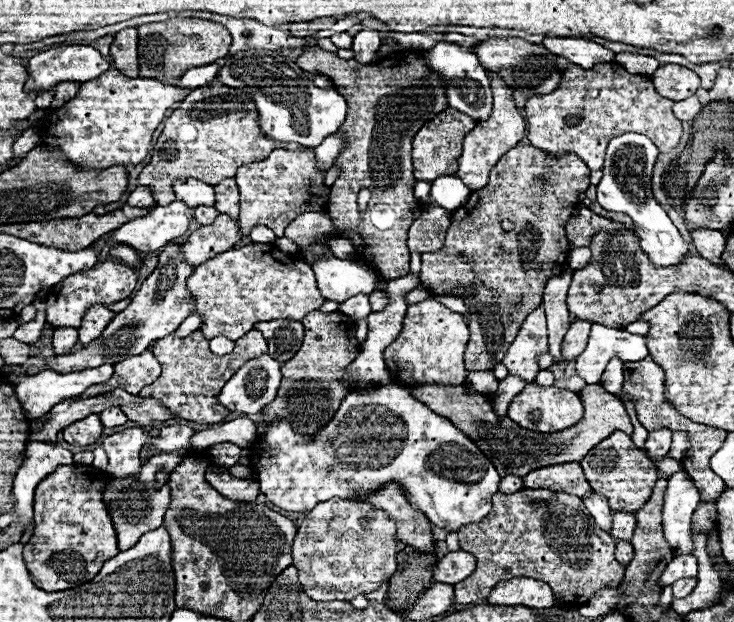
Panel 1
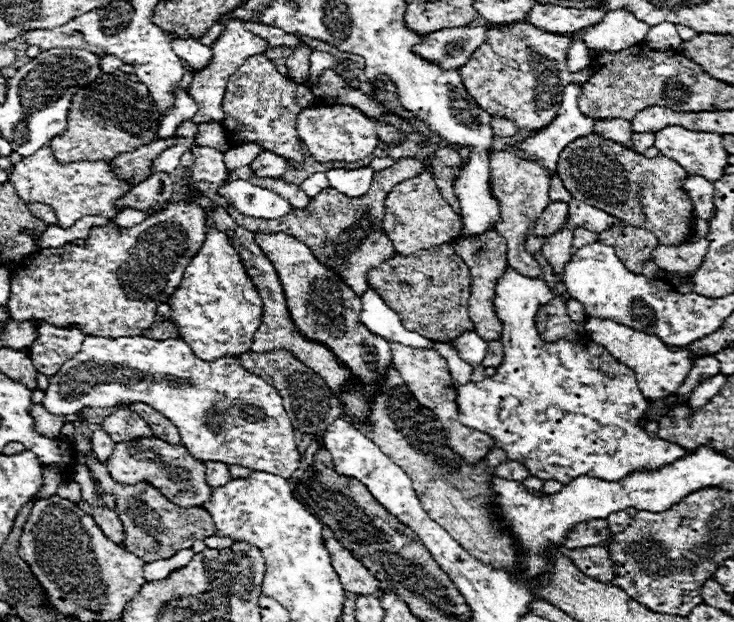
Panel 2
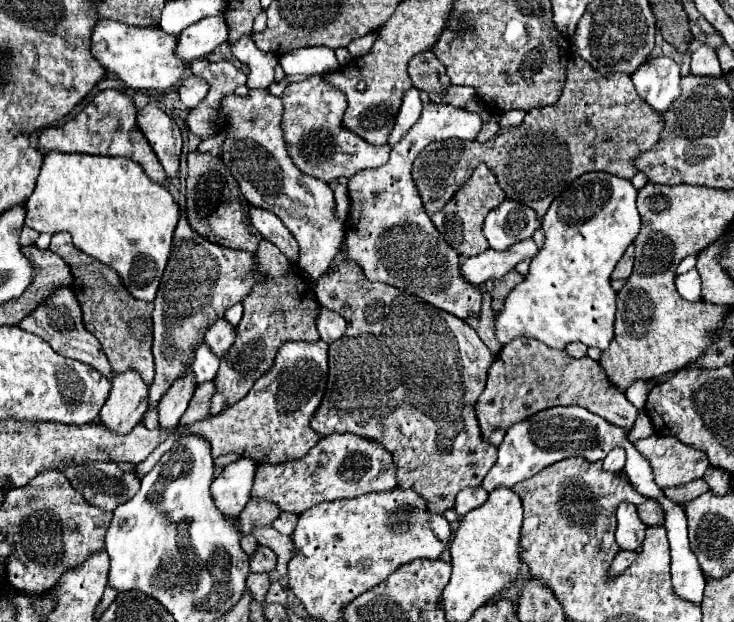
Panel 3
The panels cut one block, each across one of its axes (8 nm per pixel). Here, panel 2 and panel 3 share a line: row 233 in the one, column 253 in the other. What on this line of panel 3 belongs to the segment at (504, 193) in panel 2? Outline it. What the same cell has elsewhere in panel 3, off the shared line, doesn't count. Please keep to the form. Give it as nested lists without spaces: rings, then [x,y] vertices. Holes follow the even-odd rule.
[[[252,498],[252,500],[246,504],[246,508],[240,512],[240,516],[238,516],[236,520],[238,520],[238,524],[240,524],[242,536],[248,536],[248,534],[252,534],[252,530],[254,530],[256,526],[272,526],[278,516],[280,516],[278,504],[268,502],[268,500]]]

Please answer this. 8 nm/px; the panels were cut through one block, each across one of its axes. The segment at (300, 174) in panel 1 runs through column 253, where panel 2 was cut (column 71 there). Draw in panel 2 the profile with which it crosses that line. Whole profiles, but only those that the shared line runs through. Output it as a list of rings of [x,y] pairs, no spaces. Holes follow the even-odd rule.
[[[48,146],[16,162],[10,170],[8,180],[12,182],[12,186],[16,186],[16,194],[20,194],[20,198],[26,204],[42,202],[52,206],[58,218],[58,226],[64,226],[64,228],[72,226],[82,216],[114,218],[118,214],[118,210],[114,208],[114,200],[130,190],[130,186],[124,180],[118,180],[112,174],[108,162],[58,164]]]

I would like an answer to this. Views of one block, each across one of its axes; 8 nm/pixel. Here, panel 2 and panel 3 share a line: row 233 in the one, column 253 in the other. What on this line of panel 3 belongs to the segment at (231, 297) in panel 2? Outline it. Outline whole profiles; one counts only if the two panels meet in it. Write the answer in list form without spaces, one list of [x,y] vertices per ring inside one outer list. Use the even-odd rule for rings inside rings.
[[[250,208],[250,218],[254,228],[260,230],[266,240],[276,244],[282,250],[282,254],[286,254],[290,260],[298,260],[298,244],[290,236],[288,228],[280,222],[280,218],[276,218],[264,208]]]

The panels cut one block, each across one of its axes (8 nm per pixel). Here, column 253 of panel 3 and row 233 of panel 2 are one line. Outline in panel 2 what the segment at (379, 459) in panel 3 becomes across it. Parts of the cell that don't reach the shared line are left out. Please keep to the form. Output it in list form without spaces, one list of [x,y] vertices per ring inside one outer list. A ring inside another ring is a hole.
[[[488,232],[484,236],[472,238],[472,240],[456,240],[452,246],[454,246],[456,254],[460,254],[460,258],[464,258],[464,262],[468,264],[470,274],[472,274],[468,314],[470,314],[470,320],[476,328],[474,332],[480,334],[480,338],[484,338],[484,340],[500,338],[502,324],[494,312],[494,288],[496,288],[496,282],[504,274],[504,268],[506,268],[506,240],[496,232]]]

